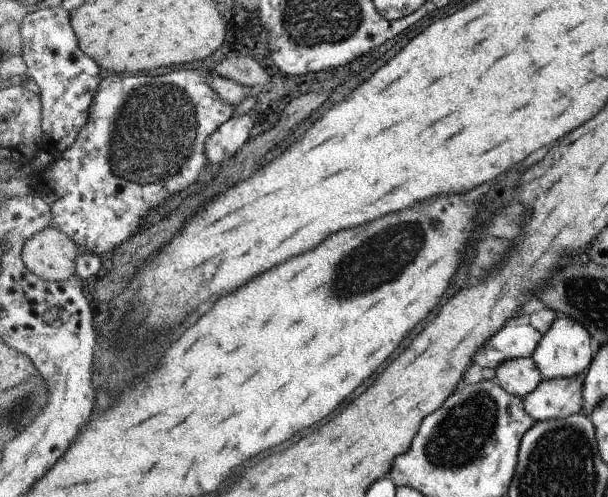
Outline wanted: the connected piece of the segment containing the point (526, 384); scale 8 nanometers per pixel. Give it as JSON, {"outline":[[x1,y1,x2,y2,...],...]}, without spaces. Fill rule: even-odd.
{"outline":[[533,357,514,358,495,368,498,385,512,395,522,399,532,393,543,380,542,373,536,367]]}

